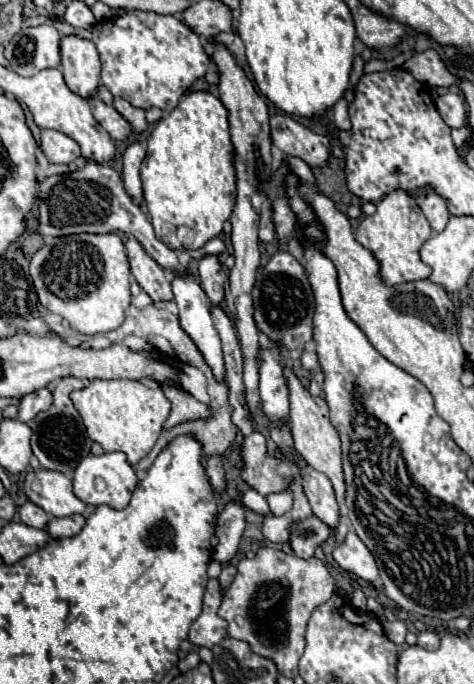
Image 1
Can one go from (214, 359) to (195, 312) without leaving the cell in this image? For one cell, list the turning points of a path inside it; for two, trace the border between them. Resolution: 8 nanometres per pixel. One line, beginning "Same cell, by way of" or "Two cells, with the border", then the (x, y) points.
Same cell, by way of (211, 348)

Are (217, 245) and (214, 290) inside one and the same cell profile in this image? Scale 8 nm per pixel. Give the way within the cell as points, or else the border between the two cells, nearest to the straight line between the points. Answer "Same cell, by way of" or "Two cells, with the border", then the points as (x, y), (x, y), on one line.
Two cells, with the border (199, 260), (205, 257), (205, 255), (216, 255), (218, 257), (221, 257)

